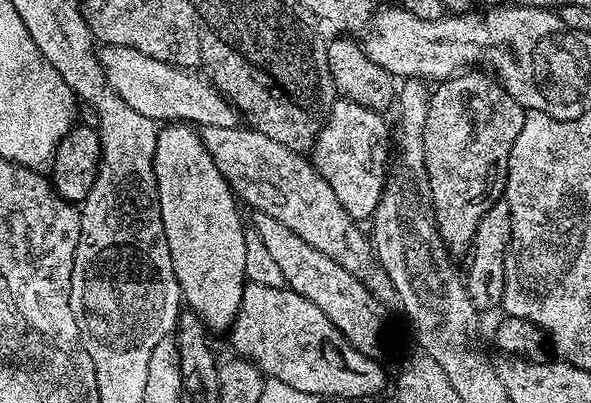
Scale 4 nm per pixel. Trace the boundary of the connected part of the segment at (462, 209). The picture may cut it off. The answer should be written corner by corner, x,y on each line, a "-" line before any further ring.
472,68
464,70
456,78
449,78
445,82
438,83
431,90
429,112
425,116
425,136
423,137
425,140
425,168
429,172
429,188
433,192
435,224
439,227
443,242
446,243
447,249
451,251
452,255
466,255
470,251
475,241
475,233
485,216
485,212
496,200
504,197
505,187
507,185
507,161
509,160
509,152
513,148
513,140
517,140
517,132
521,132
521,124
525,124
525,111
523,106
517,104
517,100
513,100
513,96
509,96
509,92
505,92
505,88
499,83
498,78
492,76
490,73
484,72
482,69

